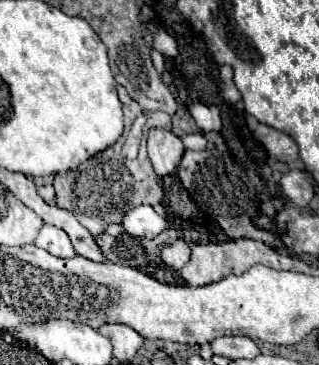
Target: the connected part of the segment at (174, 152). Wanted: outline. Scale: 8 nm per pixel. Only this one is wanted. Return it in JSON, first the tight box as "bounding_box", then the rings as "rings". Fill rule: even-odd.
{"bounding_box":[147,127,185,177],"rings":[[[161,127],[149,129],[147,153],[149,153],[149,161],[153,165],[153,171],[159,177],[175,173],[175,167],[181,161],[183,151],[185,151],[185,147],[175,133],[161,129]]]}

